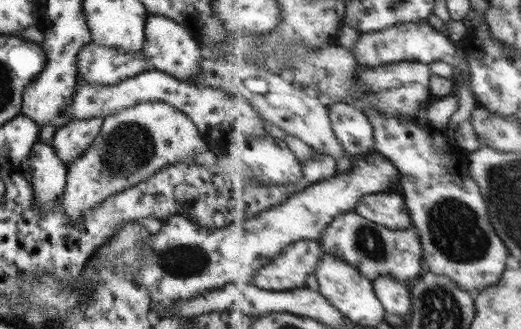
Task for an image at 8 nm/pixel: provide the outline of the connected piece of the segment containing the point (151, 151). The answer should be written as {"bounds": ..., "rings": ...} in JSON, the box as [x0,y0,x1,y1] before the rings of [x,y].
{"bounds":[61,100,209,224],"rings":[[[147,100],[125,107],[117,113],[105,116],[100,132],[91,142],[91,146],[66,165],[66,188],[61,197],[64,213],[69,216],[71,224],[77,224],[81,216],[87,215],[105,198],[142,183],[166,166],[185,161],[185,158],[195,158],[195,155],[203,151],[209,152],[205,135],[201,135],[190,116],[167,102]]]}

